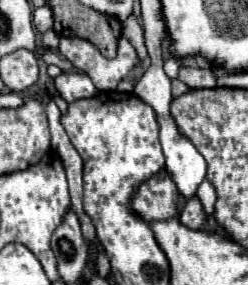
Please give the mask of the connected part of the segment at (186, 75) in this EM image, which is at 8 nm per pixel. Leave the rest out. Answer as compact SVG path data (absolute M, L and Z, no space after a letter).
M181 68L179 80L189 84L189 88L215 88L213 72L203 68Z

